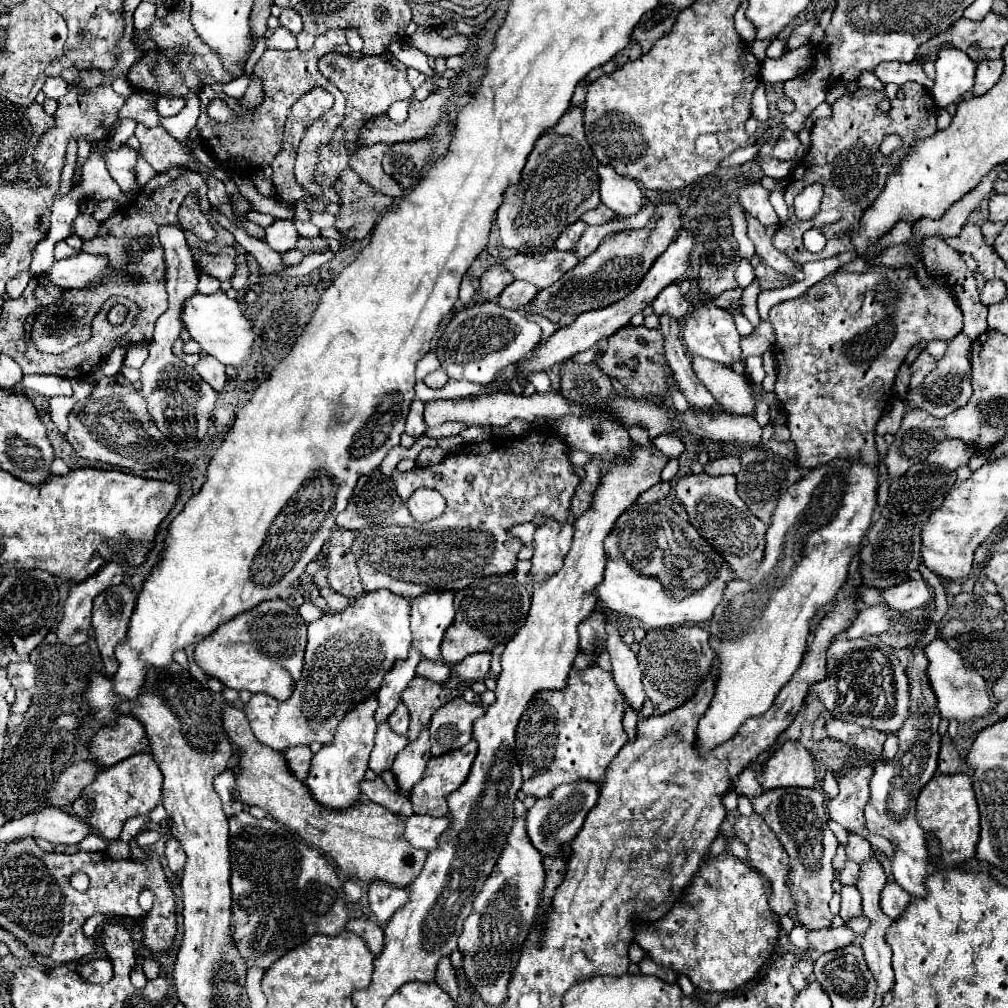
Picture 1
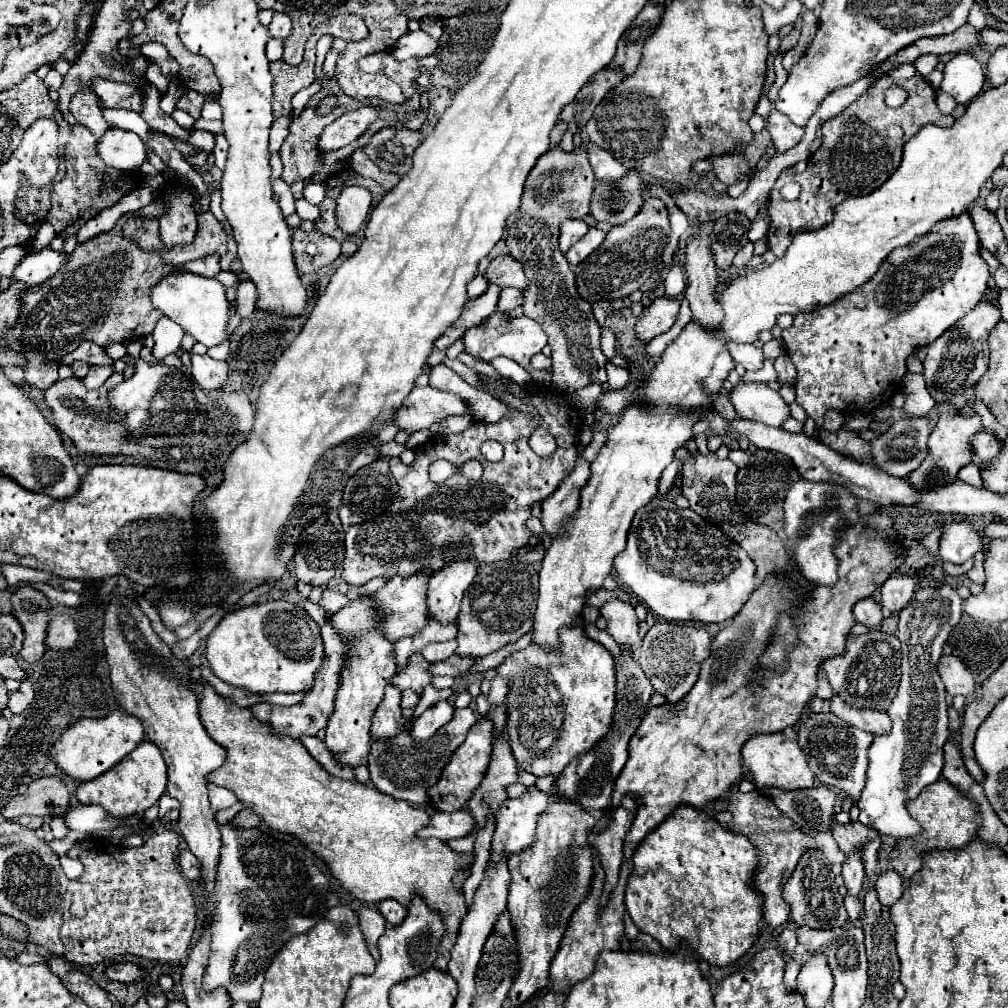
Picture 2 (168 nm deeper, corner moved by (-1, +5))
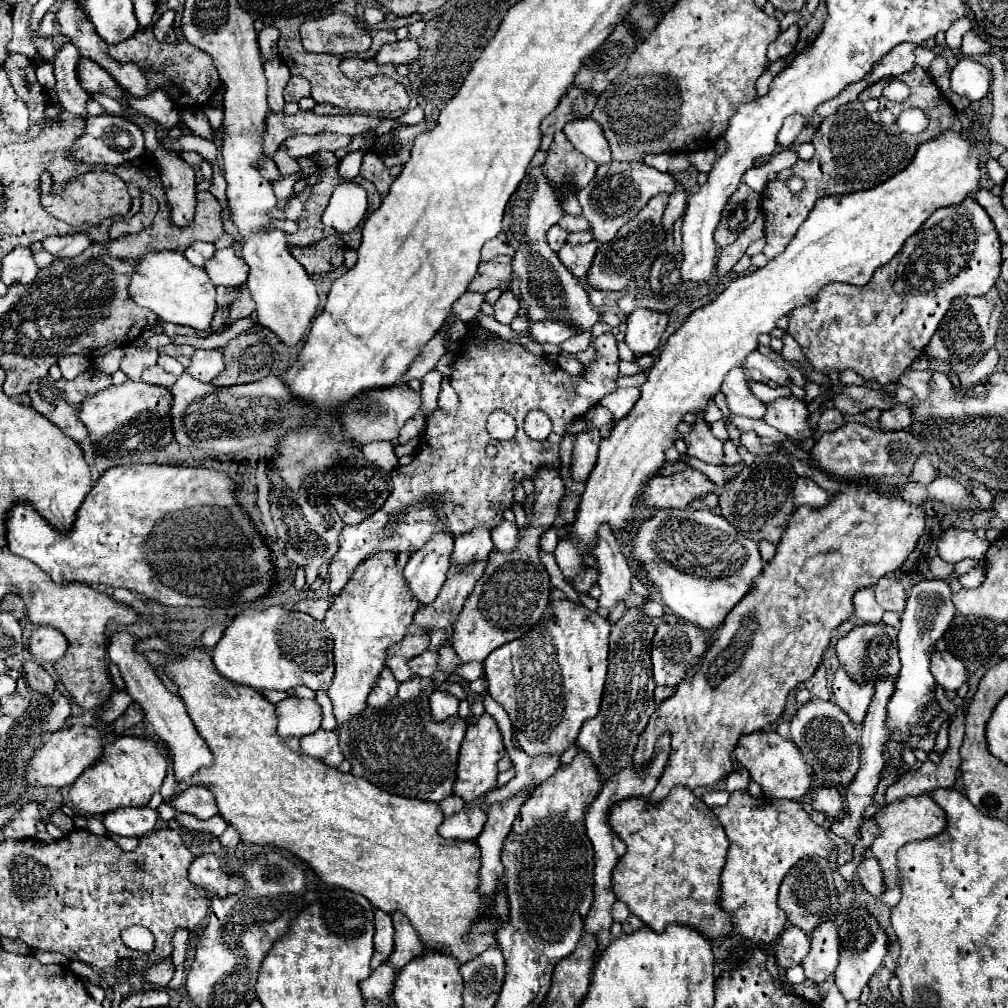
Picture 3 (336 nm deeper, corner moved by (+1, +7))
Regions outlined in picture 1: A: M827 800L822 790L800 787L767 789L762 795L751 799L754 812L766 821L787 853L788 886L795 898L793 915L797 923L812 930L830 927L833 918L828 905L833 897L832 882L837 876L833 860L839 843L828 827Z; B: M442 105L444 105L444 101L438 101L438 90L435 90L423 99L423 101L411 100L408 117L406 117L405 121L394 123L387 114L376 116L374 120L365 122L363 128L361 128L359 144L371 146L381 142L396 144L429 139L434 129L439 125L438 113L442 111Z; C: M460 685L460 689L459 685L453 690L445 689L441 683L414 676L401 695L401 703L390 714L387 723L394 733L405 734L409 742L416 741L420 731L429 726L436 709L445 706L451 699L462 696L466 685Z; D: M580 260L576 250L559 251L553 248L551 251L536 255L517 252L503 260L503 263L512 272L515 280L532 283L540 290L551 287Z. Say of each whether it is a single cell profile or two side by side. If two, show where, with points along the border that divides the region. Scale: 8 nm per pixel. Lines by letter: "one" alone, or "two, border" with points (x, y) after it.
A: one
B: one
C: two, border (401, 701), (408, 711), (409, 721), (406, 734)
D: one

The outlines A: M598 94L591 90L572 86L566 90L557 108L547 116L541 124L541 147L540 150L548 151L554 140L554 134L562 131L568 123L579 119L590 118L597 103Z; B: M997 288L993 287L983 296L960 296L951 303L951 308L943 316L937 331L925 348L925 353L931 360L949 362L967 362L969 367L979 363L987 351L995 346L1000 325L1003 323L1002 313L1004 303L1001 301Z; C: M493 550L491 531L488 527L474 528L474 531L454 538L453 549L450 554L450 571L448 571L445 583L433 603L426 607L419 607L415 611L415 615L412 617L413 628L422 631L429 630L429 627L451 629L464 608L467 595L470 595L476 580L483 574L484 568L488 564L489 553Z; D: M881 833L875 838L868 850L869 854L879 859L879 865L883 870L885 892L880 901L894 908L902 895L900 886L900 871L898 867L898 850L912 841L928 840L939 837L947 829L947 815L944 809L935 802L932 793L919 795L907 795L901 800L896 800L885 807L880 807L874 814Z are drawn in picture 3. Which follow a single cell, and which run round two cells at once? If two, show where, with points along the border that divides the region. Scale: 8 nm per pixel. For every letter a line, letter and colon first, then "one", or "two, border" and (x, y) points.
A: one
B: one
C: two, border (487, 559), (471, 563), (462, 570), (455, 567), (450, 569)
D: one

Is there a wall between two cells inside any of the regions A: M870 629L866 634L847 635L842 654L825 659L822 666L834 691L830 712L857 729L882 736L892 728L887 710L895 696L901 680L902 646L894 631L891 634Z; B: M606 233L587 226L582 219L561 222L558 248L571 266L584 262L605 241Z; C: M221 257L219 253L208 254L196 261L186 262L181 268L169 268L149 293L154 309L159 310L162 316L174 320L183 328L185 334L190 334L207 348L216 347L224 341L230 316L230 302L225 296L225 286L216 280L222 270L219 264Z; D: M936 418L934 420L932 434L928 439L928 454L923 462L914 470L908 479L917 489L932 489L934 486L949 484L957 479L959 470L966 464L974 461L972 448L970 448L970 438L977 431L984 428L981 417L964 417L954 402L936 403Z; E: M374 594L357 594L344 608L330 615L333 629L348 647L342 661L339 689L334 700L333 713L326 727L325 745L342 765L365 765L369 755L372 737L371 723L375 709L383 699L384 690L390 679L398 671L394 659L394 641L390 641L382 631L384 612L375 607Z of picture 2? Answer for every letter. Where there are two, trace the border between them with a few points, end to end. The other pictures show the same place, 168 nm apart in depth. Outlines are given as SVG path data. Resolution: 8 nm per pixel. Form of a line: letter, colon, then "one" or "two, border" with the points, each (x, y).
A: two, border (834, 693), (854, 707), (884, 709), (886, 711)
B: two, border (589, 228), (576, 242), (563, 254)
C: two, border (181, 268), (191, 270), (205, 277), (215, 278)
D: one
E: one

